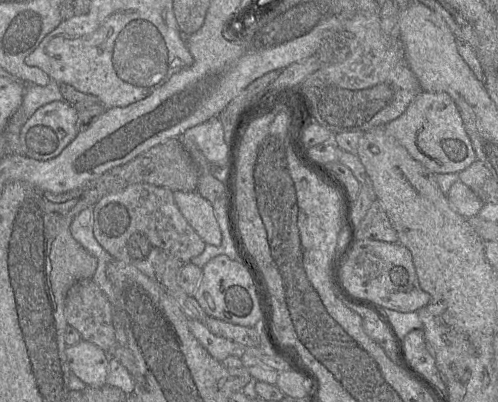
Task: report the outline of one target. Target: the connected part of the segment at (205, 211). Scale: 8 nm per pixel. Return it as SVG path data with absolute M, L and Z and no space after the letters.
M174 191L174 201L188 224L205 244L219 246L222 234L213 206L195 191Z

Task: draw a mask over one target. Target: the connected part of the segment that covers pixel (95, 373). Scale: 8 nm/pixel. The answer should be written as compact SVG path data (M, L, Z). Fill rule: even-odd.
M81 340L65 349L70 372L86 386L106 385L109 356L95 344Z

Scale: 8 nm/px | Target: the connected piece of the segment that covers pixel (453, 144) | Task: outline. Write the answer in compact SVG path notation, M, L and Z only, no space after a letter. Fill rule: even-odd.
M422 91L402 115L384 128L412 158L433 174L459 173L478 160L459 110L447 93Z

